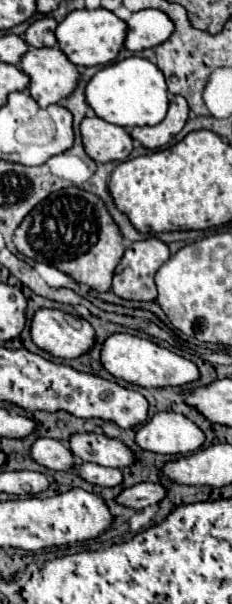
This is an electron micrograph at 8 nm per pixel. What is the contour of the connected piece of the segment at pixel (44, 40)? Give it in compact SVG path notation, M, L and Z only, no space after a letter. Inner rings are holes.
M42 17L40 21L34 21L24 33L26 43L32 47L54 47L58 43L58 39L54 37L56 25L58 21L54 17Z

